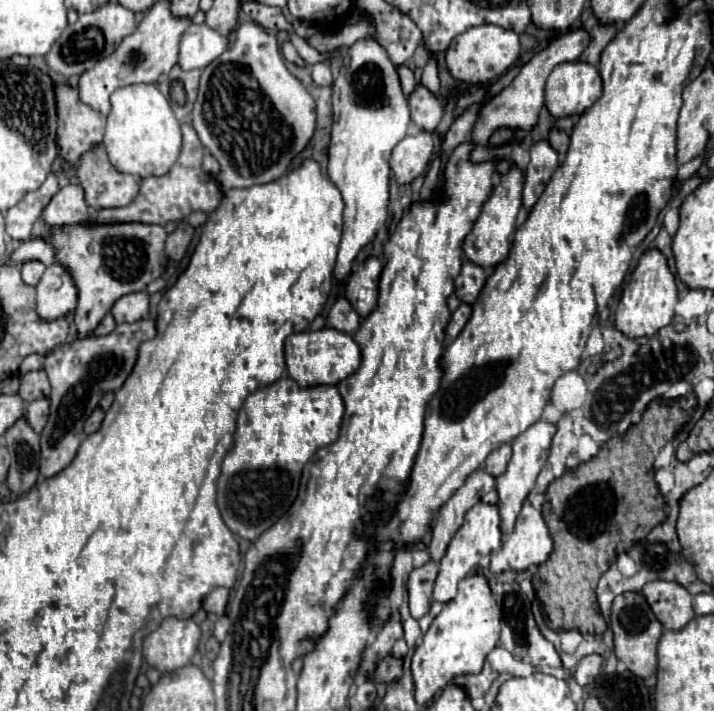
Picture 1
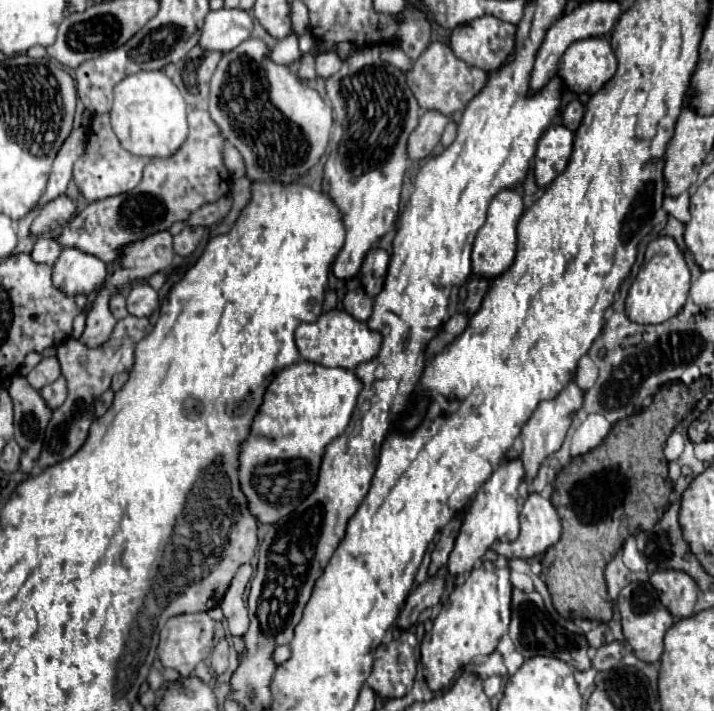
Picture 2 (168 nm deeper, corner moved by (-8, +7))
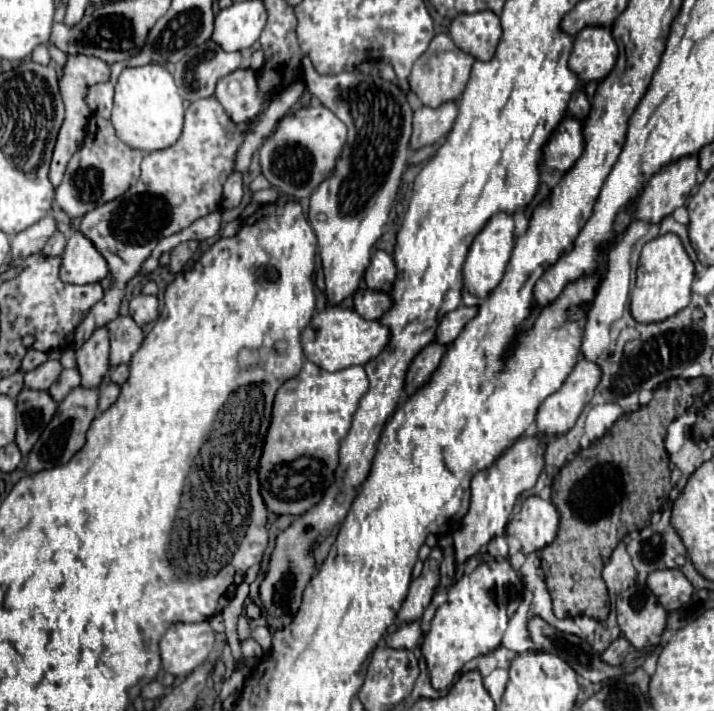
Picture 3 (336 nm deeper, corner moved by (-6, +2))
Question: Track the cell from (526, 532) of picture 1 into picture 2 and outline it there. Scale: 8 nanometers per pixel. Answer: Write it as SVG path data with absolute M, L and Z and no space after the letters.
M530 494L520 512L520 536L511 543L513 556L532 558L560 540L561 521L550 500Z

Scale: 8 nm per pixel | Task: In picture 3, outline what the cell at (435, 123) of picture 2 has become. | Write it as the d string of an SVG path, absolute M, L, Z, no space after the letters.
M456 101L442 103L440 107L418 107L414 111L414 121L412 121L412 139L410 139L410 149L418 149L424 145L434 145L442 137L448 135L452 129L454 121L458 115L458 105Z

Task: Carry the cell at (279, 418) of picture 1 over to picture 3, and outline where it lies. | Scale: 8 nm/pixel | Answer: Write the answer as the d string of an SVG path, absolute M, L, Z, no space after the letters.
M310 361L304 363L298 377L286 381L278 389L272 409L270 433L266 433L266 449L262 453L262 465L258 473L262 485L260 493L270 511L278 515L302 515L322 501L324 491L334 483L340 443L348 435L352 425L352 415L356 413L358 401L366 391L368 391L368 377L362 365L328 373Z

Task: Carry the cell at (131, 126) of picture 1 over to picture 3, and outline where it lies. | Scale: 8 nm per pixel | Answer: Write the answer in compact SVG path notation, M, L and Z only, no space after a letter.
M158 65L126 67L116 83L112 125L116 135L130 147L140 151L156 151L174 145L182 133L184 123L184 99L180 97L172 73Z

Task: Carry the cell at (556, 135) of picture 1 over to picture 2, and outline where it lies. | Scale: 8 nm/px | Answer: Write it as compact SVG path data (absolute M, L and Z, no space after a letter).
M572 100L572 102L566 106L566 110L562 112L562 124L564 124L568 130L576 132L578 126L580 126L580 122L582 122L582 116L584 116L584 106L582 106L578 100Z

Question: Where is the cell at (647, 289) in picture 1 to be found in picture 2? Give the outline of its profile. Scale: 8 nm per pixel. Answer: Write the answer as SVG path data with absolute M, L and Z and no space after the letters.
M668 236L656 238L648 244L646 254L644 254L644 264L634 284L630 286L630 292L626 298L626 316L636 324L666 322L682 310L688 298L688 288L690 288L690 270L676 242Z

